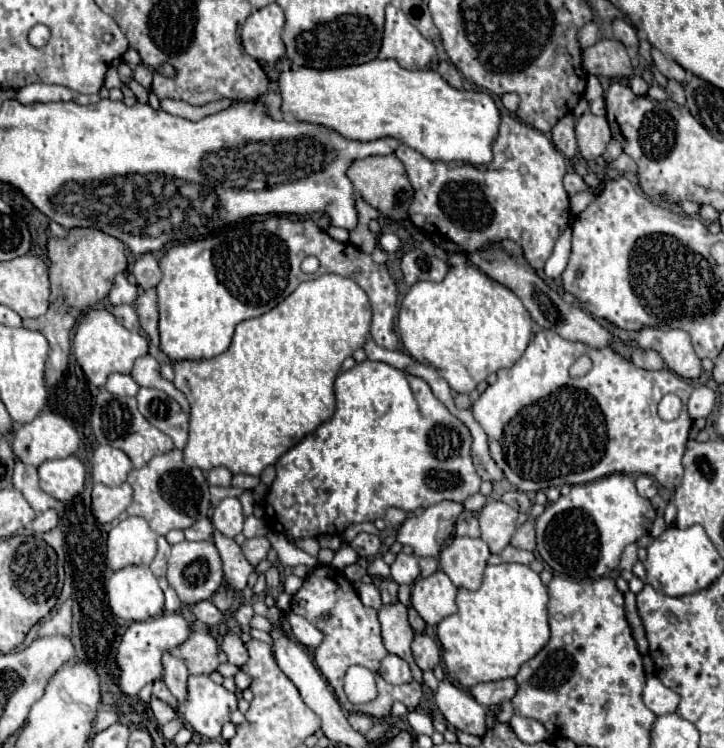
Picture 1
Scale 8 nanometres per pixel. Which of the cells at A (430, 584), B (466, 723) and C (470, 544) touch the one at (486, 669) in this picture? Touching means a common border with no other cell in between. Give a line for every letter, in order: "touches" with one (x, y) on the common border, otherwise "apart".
A: touches (451, 613)
B: touches (456, 684)
C: touches (480, 584)

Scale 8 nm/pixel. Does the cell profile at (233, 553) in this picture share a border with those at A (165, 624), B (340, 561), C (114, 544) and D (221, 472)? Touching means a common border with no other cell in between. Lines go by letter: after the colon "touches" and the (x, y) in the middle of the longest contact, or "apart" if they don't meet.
A: apart
B: apart
C: apart
D: apart

